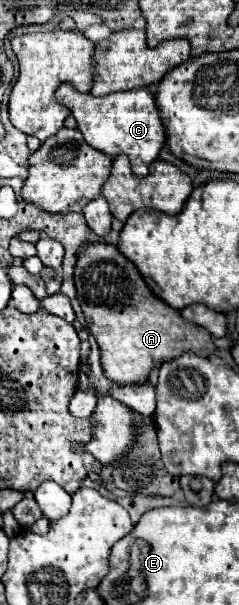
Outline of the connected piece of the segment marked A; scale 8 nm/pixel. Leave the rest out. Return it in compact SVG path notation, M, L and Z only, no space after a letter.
M104 242L82 248L76 270L76 292L90 332L100 346L104 374L118 386L144 384L154 366L178 358L184 352L212 356L216 346L212 336L196 324L184 320L178 310L152 294L138 268L122 252Z

